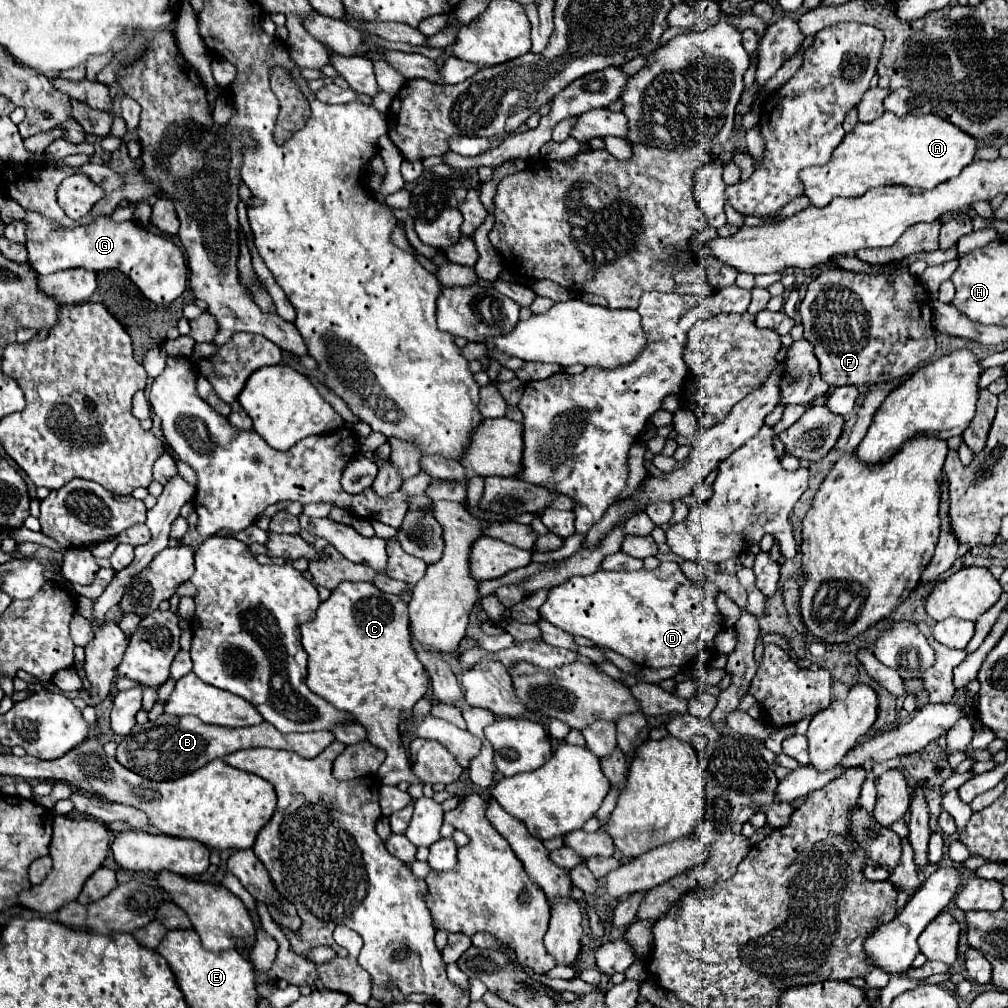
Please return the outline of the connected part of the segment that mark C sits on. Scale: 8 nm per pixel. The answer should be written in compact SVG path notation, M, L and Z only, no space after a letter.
M342 582L332 596L320 604L316 618L302 624L302 646L308 654L308 688L328 702L332 702L338 710L346 710L358 718L358 722L366 728L368 738L374 746L382 748L386 752L386 760L376 772L376 778L380 784L392 784L406 780L408 784L420 782L408 762L406 750L402 746L402 740L398 736L400 726L400 710L412 712L414 704L426 694L428 688L428 674L418 662L416 652L410 644L410 630L408 630L408 604L402 602L400 596L386 594L378 590L370 582Z

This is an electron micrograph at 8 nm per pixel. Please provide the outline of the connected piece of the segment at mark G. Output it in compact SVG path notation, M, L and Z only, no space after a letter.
M26 210L26 248L28 262L38 274L52 274L70 268L92 272L120 270L148 300L156 304L170 304L186 288L188 268L180 248L170 238L152 234L132 220L116 222L112 216L98 216L90 226L60 228L56 222L50 222L50 218L42 218L38 210Z

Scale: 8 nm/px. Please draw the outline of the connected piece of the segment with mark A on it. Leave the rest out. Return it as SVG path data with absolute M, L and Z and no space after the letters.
M884 112L880 118L872 122L858 122L850 134L842 140L842 144L834 150L832 158L824 166L804 168L800 172L800 180L806 186L806 196L814 206L826 206L836 196L862 196L866 190L876 186L892 186L892 184L904 184L904 186L918 186L918 188L934 188L940 182L946 182L962 172L964 166L974 162L974 156L978 152L978 140L970 138L966 132L958 130L954 124L946 122L944 118L938 118L936 114L924 114L924 116L894 116L892 112Z

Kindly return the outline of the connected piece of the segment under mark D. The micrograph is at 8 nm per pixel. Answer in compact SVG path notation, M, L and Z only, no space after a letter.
M660 562L660 566L658 566L656 570L646 570L646 568L644 568L644 570L634 570L634 572L628 572L628 570L624 570L624 572L608 572L608 570L598 568L594 574L574 576L574 578L566 580L564 584L554 586L554 588L550 590L550 594L548 594L548 600L542 604L540 614L542 614L542 618L546 618L550 624L566 630L568 634L576 634L576 636L590 638L590 640L592 640L594 644L598 644L598 646L608 646L608 648L612 648L614 652L618 652L618 654L622 654L624 658L628 658L630 662L638 664L640 668L646 668L646 666L648 666L648 668L660 670L660 668L670 668L670 666L684 666L684 664L696 660L700 654L706 654L706 652L712 654L712 652L714 652L714 636L724 628L724 618L722 618L722 614L720 614L720 610L716 608L716 602L714 602L714 598L716 598L719 591L719 588L709 580L702 582L702 586L694 586L694 584L680 572L680 566L678 566L676 562Z

